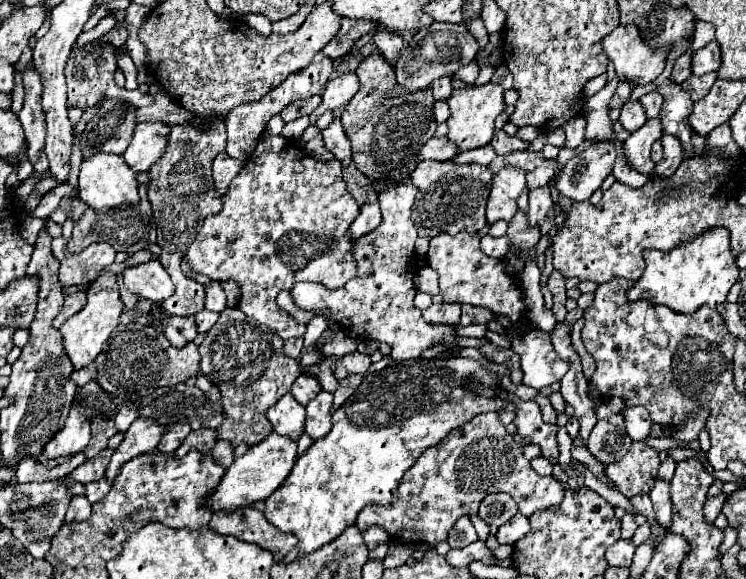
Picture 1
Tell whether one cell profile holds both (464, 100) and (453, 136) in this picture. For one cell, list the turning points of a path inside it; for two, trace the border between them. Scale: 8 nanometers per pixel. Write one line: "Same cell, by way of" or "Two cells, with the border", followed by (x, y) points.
Same cell, by way of (460, 118)

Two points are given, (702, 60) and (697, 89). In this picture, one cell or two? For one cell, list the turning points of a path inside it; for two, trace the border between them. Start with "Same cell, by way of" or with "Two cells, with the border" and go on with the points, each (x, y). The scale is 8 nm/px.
Two cells, with the border (691, 75), (703, 76), (708, 72), (717, 71)

